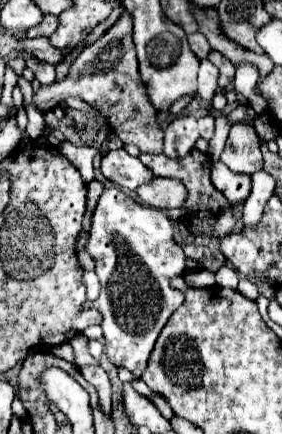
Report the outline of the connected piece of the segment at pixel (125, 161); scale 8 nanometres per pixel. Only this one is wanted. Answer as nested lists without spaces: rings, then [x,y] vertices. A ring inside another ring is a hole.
[[[125,149],[109,151],[101,159],[101,173],[111,183],[123,187],[123,189],[137,189],[143,183],[151,183],[151,171],[143,167],[143,163],[137,157],[131,157]]]

